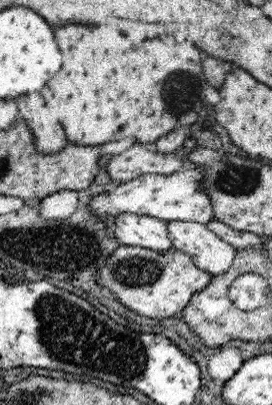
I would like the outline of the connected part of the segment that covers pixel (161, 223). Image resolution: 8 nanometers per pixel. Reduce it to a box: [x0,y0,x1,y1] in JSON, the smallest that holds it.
[112,214,173,253]

